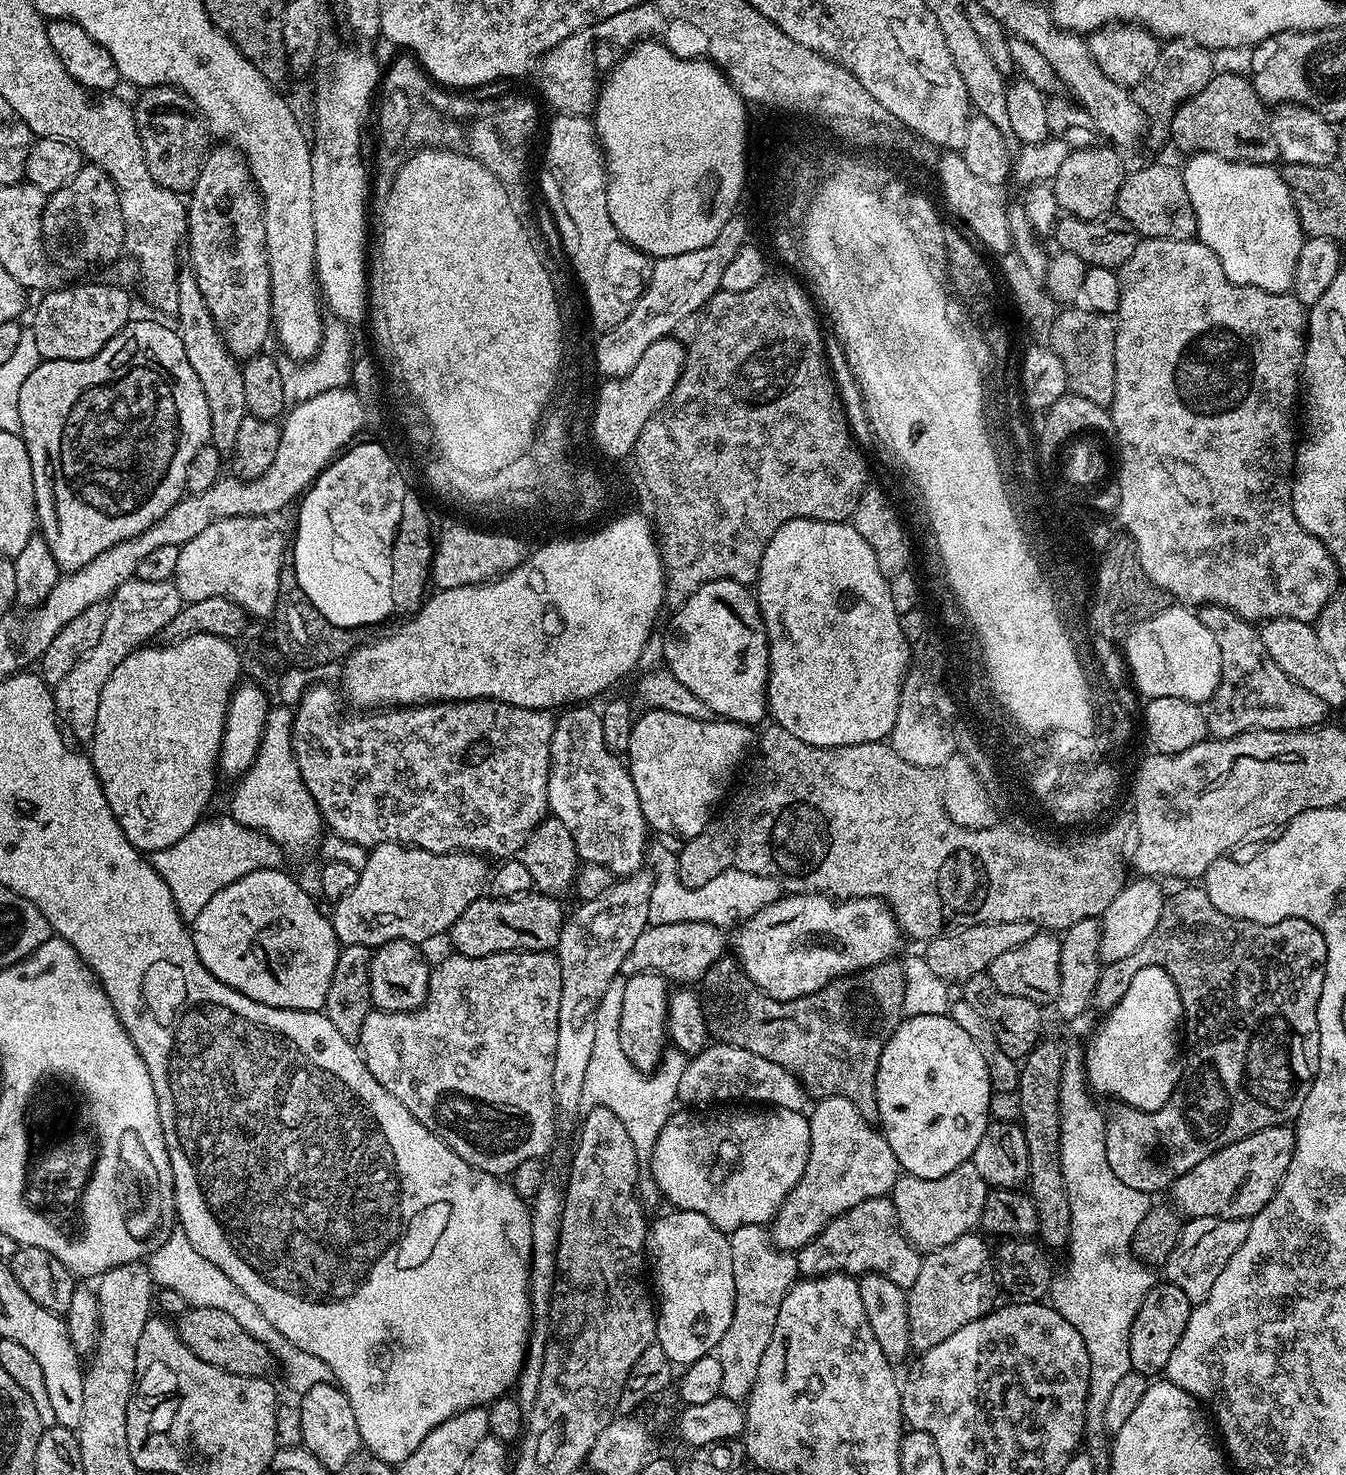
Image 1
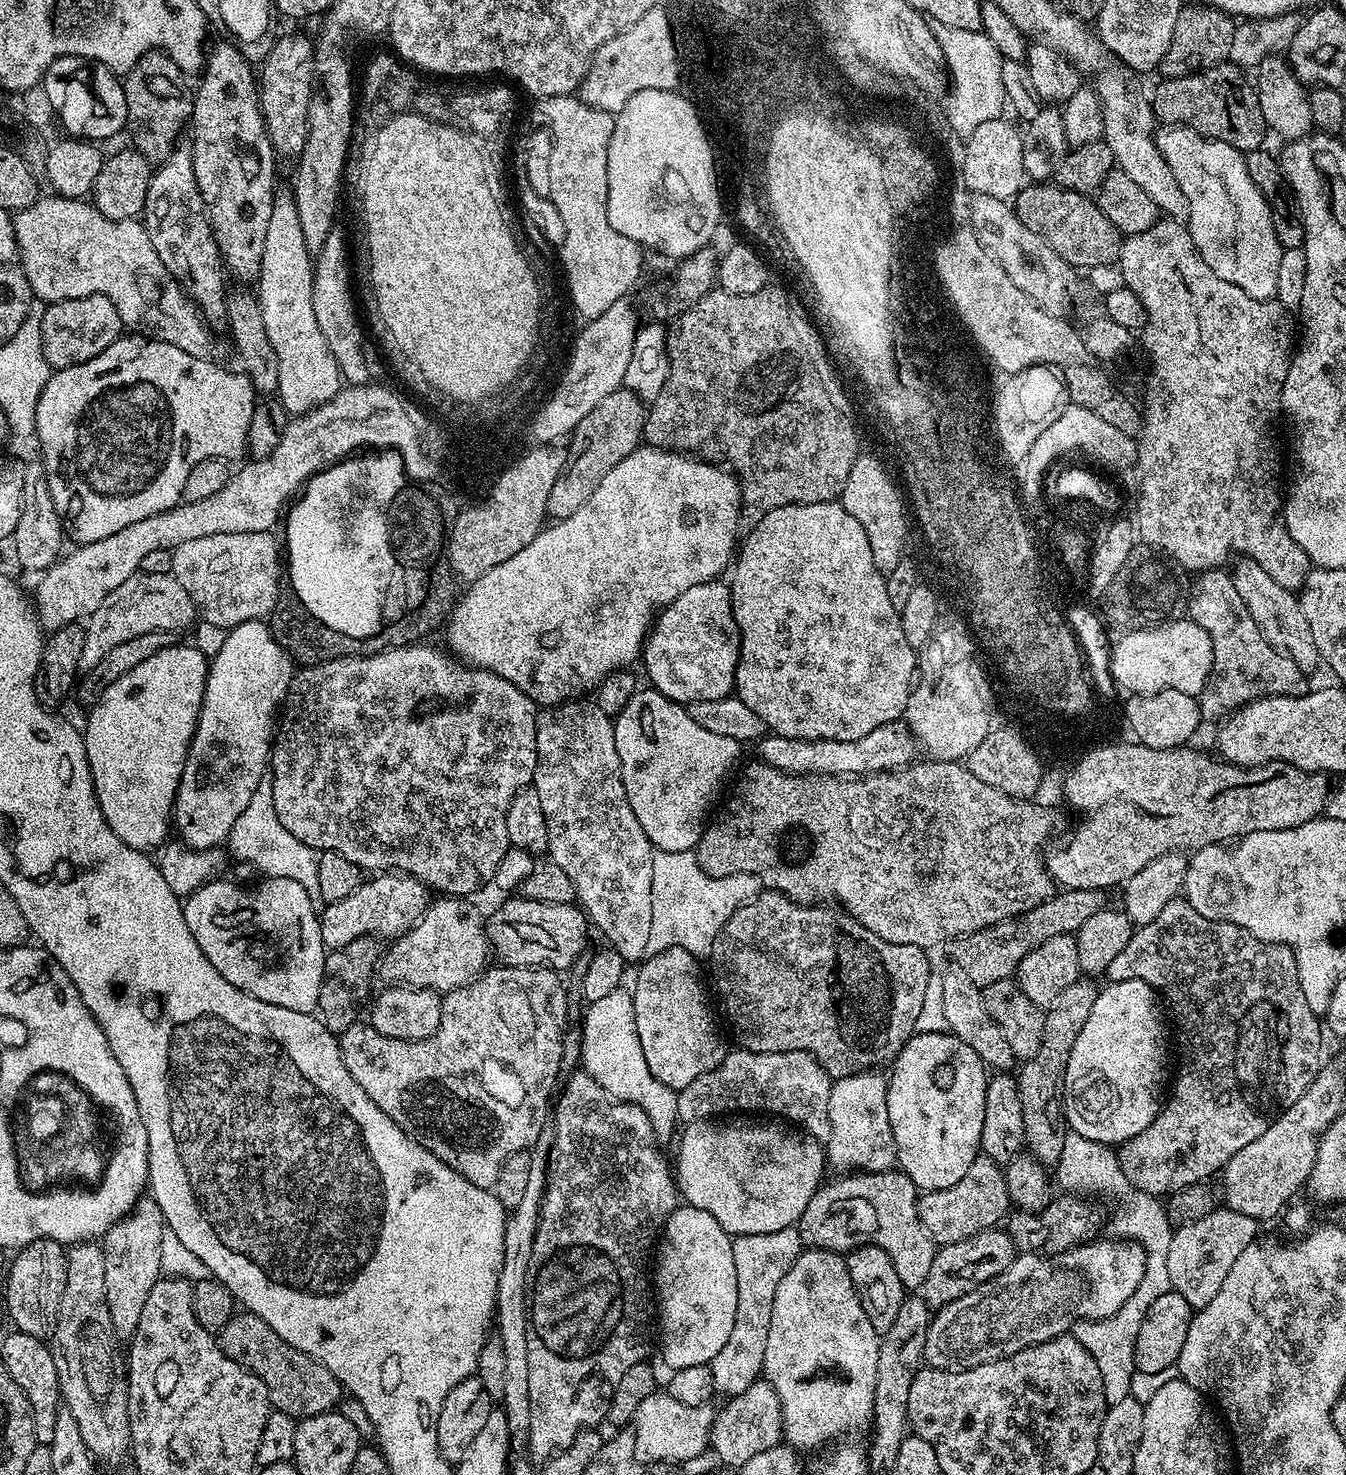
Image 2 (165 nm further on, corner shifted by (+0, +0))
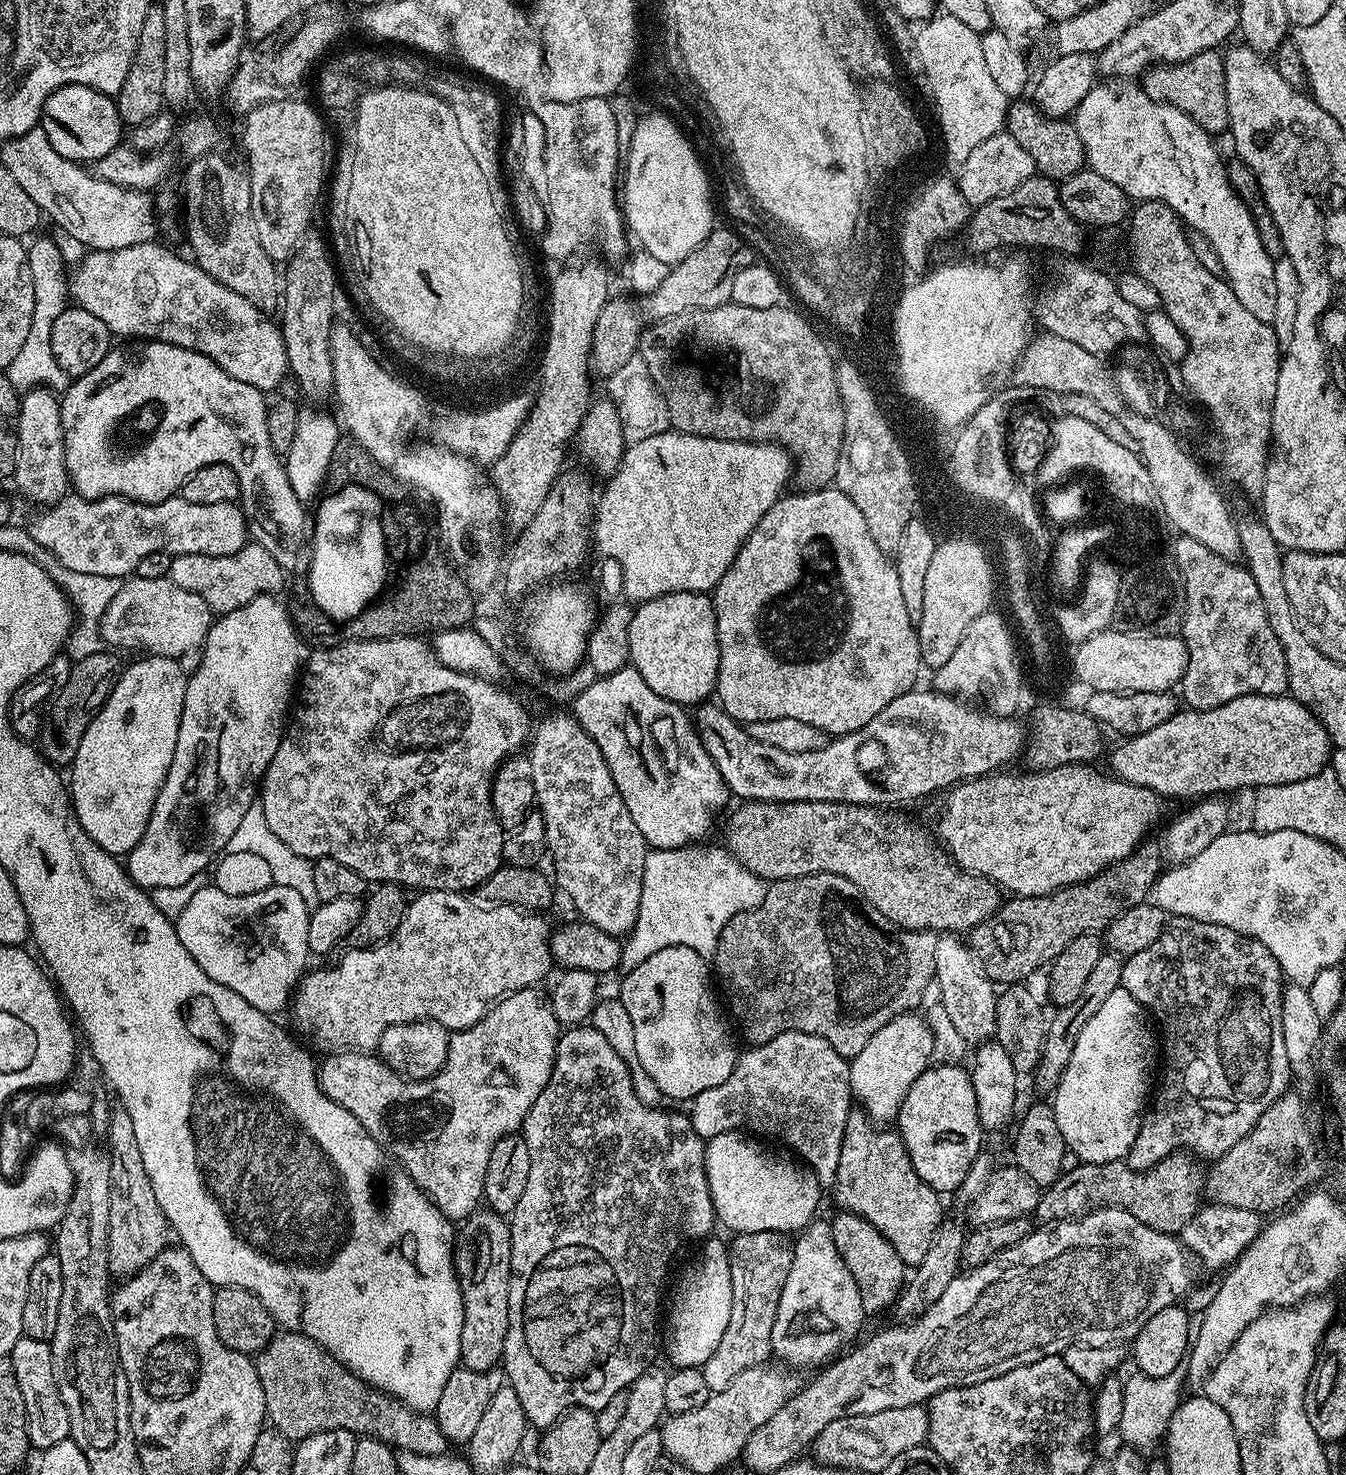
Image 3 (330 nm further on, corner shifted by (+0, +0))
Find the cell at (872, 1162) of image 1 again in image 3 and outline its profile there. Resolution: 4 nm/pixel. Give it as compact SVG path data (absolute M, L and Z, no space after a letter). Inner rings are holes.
M905 1014L886 1022L857 1056L851 1057L848 1069L850 1070L850 1086L855 1103L863 1111L867 1112L870 1119L881 1126L891 1125L899 1121L902 1102L906 1102L906 1094L910 1094L910 1086L918 1082L918 1078L933 1063L932 1051L934 1050L934 1038L928 1029L928 1021L920 1014Z

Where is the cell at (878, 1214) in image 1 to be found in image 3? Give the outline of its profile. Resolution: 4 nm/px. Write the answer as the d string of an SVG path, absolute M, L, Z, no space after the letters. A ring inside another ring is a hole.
M853 1110L846 1118L838 1174L830 1192L836 1195L837 1209L866 1218L866 1222L894 1246L898 1258L902 1258L906 1266L918 1265L926 1258L934 1234L946 1219L946 1212L940 1205L941 1193L918 1178L899 1131L877 1124L863 1110Z

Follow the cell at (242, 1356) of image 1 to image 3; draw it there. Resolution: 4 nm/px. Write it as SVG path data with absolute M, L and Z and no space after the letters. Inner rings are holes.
M287 1330L277 1331L276 1335L272 1337L272 1341L270 1341L270 1343L268 1343L261 1352L255 1353L254 1363L258 1370L258 1382L262 1382L262 1394L266 1394L266 1410L268 1411L268 1415L266 1417L267 1423L271 1425L271 1427L275 1428L276 1431L281 1432L287 1440L299 1442L306 1438L310 1438L310 1434L322 1434L322 1430L350 1430L358 1438L372 1436L375 1440L386 1442L387 1444L392 1445L393 1449L402 1452L426 1454L427 1456L443 1456L449 1451L450 1442L442 1434L442 1430L438 1426L435 1415L427 1412L416 1412L410 1406L403 1404L403 1402L398 1398L388 1396L382 1390L378 1390L372 1384L368 1384L362 1378L358 1378L351 1372L350 1369L346 1366L342 1366L342 1362L338 1358L334 1358L329 1352L325 1352L322 1346L318 1346L318 1342L314 1342L302 1334Z

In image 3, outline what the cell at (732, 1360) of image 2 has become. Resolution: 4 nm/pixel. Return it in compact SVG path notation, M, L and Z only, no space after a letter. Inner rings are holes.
M742 1232L731 1241L728 1249L730 1278L734 1286L734 1302L730 1306L730 1326L714 1354L704 1363L706 1386L712 1392L721 1392L750 1366L769 1363L773 1355L772 1331L774 1314L778 1314L778 1298L782 1298L782 1286L786 1286L786 1274L790 1274L790 1262L794 1262L794 1240L783 1232Z

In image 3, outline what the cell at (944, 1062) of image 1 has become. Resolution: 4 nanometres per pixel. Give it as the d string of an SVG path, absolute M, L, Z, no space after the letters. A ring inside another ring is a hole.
M960 1064L929 1066L902 1102L898 1131L918 1178L938 1193L955 1193L982 1152L982 1129L969 1069Z

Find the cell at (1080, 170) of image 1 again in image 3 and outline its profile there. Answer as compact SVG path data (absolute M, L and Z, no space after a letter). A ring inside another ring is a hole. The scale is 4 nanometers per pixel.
M1016 98L1009 103L1006 130L1034 158L1036 171L1057 182L1085 171L1084 147L1078 138L1075 123L1067 119L1051 120L1028 98Z

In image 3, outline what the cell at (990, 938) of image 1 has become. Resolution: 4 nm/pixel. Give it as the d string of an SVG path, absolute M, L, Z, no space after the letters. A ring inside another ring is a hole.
M1145 842L1126 858L1081 884L1071 884L1045 896L1005 899L993 916L971 929L970 947L980 959L980 969L1000 986L1027 981L1027 976L1034 975L1040 967L1051 965L1056 956L1074 942L1074 938L1103 933L1114 918L1145 903L1161 871L1159 843Z

